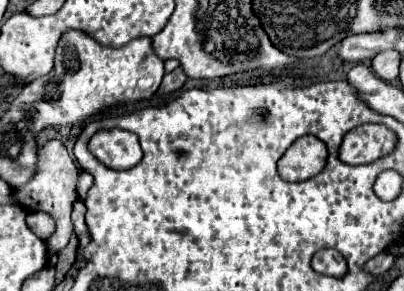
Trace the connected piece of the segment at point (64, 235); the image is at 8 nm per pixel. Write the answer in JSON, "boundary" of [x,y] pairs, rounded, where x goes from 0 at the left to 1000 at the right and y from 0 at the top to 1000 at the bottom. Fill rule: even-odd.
{"boundary":[[[119,485],[94,519],[94,595],[89,595],[89,608],[74,622],[74,636],[40,649],[45,698],[64,725],[114,725],[114,732],[124,732],[134,746],[139,801],[119,821],[124,869],[153,863],[168,842],[168,828],[173,828],[173,814],[183,801],[173,739],[178,739],[183,698],[193,691],[188,649],[193,649],[193,567],[183,560],[183,546],[168,533],[163,505],[149,485]]]}

